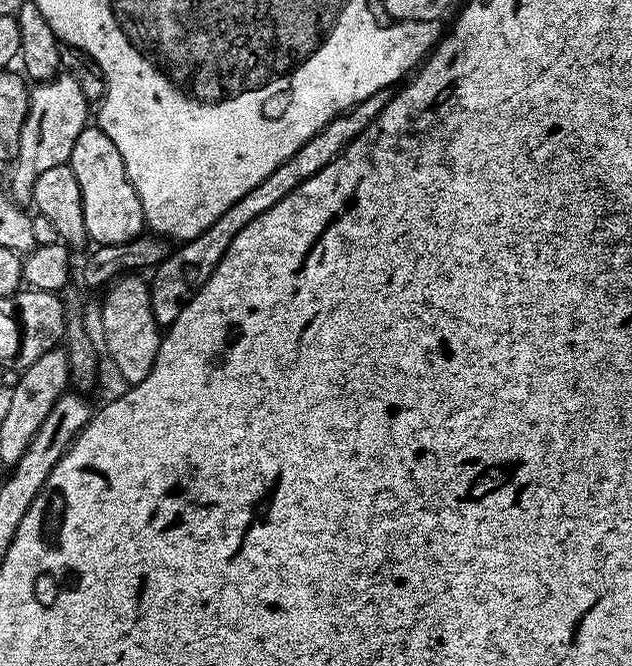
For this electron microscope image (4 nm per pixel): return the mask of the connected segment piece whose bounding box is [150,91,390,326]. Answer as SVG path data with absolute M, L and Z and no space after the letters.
M387 91L375 92L373 96L366 98L361 104L357 104L355 108L335 116L327 128L314 134L314 138L310 138L296 151L294 156L286 162L282 162L282 166L278 166L278 170L274 170L274 174L262 178L262 182L258 182L258 186L254 186L254 190L250 190L250 194L238 198L238 202L234 202L234 206L230 206L230 210L226 210L226 214L222 214L222 218L218 218L218 222L214 222L193 240L183 241L177 247L180 248L177 252L176 249L169 251L166 259L155 269L156 277L151 277L150 280L152 309L156 315L156 323L161 326L173 324L178 318L178 314L182 314L184 307L192 301L192 297L198 294L198 290L202 290L202 286L206 286L206 282L214 274L218 262L222 262L222 254L226 254L226 250L230 250L236 235L247 224L254 222L254 218L258 218L258 214L270 210L270 206L274 206L278 202L282 202L282 198L286 198L286 194L295 192L299 184L306 182L306 178L314 178L314 174L318 174L318 170L322 170L336 156L340 155L346 145L354 142L354 138L361 136L372 125L376 115L388 105L389 99Z

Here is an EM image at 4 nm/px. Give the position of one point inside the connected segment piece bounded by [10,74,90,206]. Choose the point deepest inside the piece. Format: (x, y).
(58, 112)

